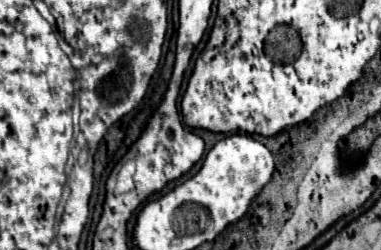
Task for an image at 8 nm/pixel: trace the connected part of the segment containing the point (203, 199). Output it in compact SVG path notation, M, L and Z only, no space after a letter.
M244 133L228 135L210 149L202 169L190 177L190 203L194 207L226 207L226 219L234 219L236 223L272 179L272 173L274 157L260 141Z

